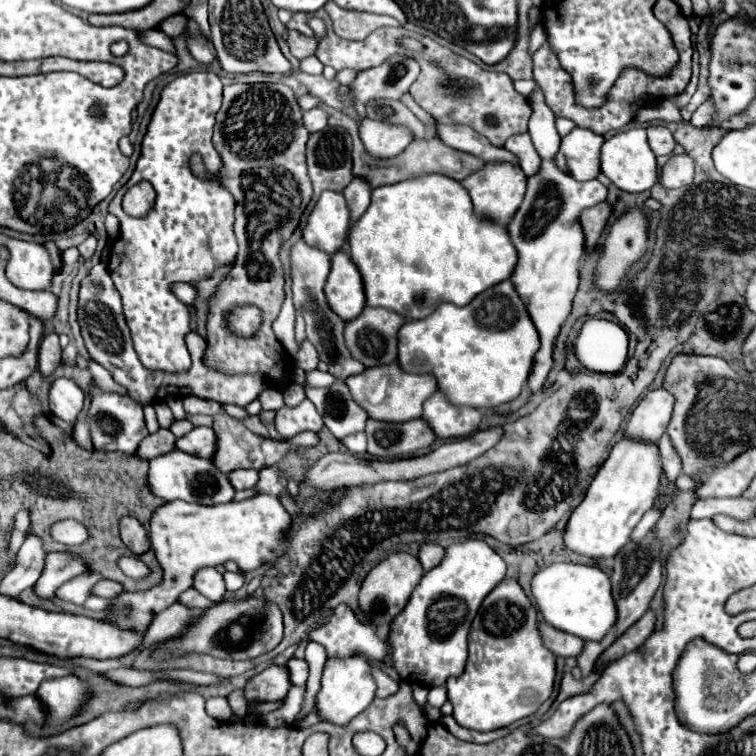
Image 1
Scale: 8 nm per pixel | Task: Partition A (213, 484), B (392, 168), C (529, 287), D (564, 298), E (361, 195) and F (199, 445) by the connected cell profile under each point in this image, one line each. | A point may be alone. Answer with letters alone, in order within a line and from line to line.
A
B
C D
E
F

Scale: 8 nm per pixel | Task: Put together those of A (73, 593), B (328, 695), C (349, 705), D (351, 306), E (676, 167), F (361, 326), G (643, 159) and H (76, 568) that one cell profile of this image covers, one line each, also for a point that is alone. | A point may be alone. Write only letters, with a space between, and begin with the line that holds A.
A
B C
D
E
F
G
H

